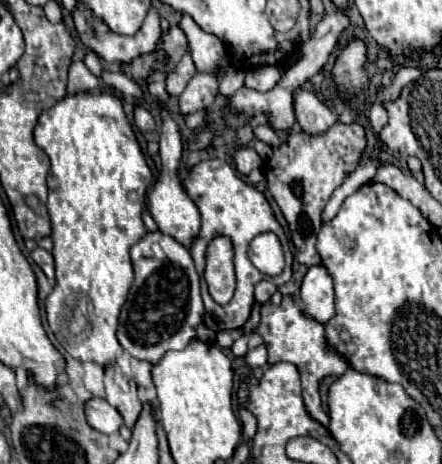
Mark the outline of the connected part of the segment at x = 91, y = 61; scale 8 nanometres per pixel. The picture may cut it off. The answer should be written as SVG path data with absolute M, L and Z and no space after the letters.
M90 51L86 57L84 57L84 63L86 63L86 67L100 79L102 77L102 67L100 67L100 59L98 59L98 55L94 53L94 51Z

